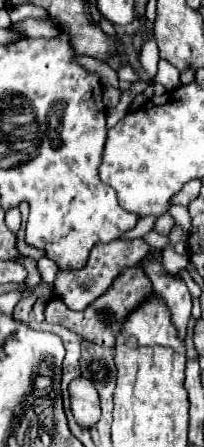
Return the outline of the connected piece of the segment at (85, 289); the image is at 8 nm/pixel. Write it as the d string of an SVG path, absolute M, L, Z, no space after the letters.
M115 239L111 243L97 243L91 249L85 267L75 269L75 271L63 271L63 269L57 271L53 291L69 309L83 311L85 307L89 307L97 297L101 297L109 289L109 285L115 281L115 277L119 277L129 267L137 267L141 263L141 259L147 257L149 251L151 251L151 247L143 239L131 239L131 241Z

